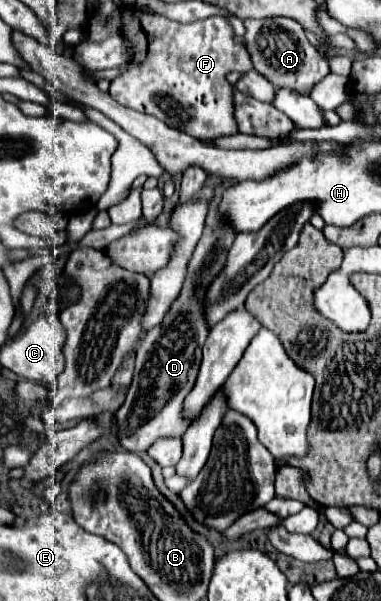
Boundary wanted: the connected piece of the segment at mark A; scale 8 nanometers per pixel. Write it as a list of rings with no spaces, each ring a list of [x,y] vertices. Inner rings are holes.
[[[262,18],[262,20],[244,20],[246,34],[244,44],[252,56],[254,70],[268,78],[276,88],[292,88],[300,94],[310,94],[310,90],[330,74],[328,60],[308,42],[304,28],[292,18]]]

